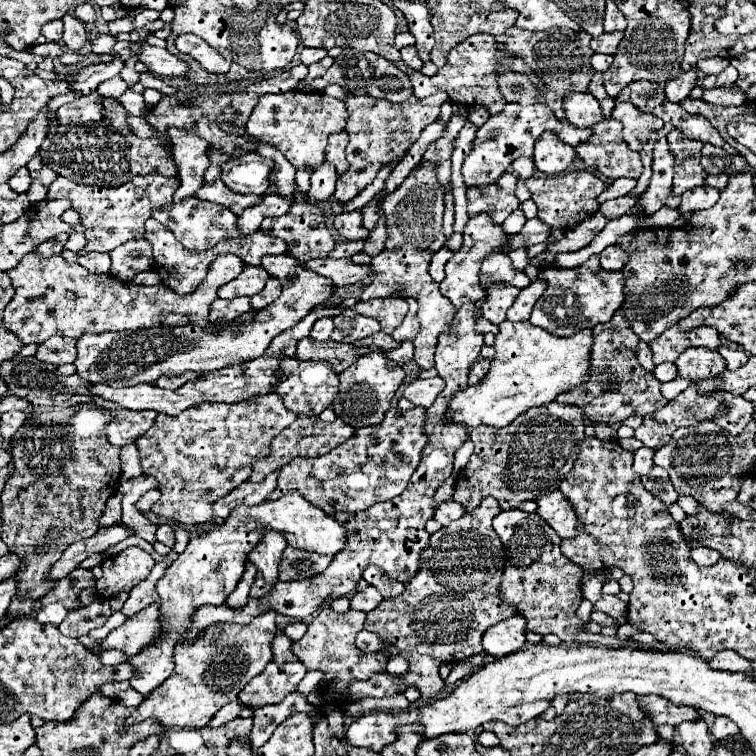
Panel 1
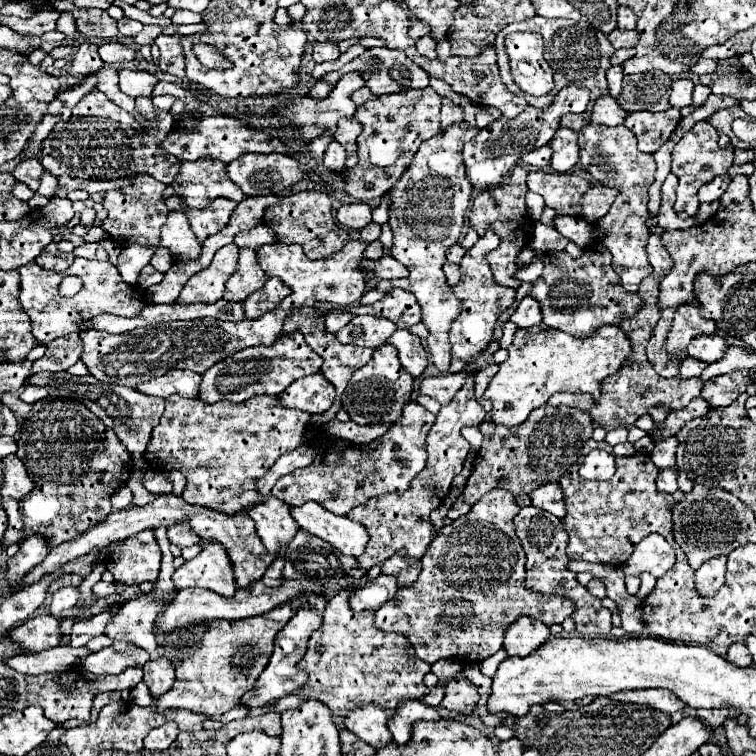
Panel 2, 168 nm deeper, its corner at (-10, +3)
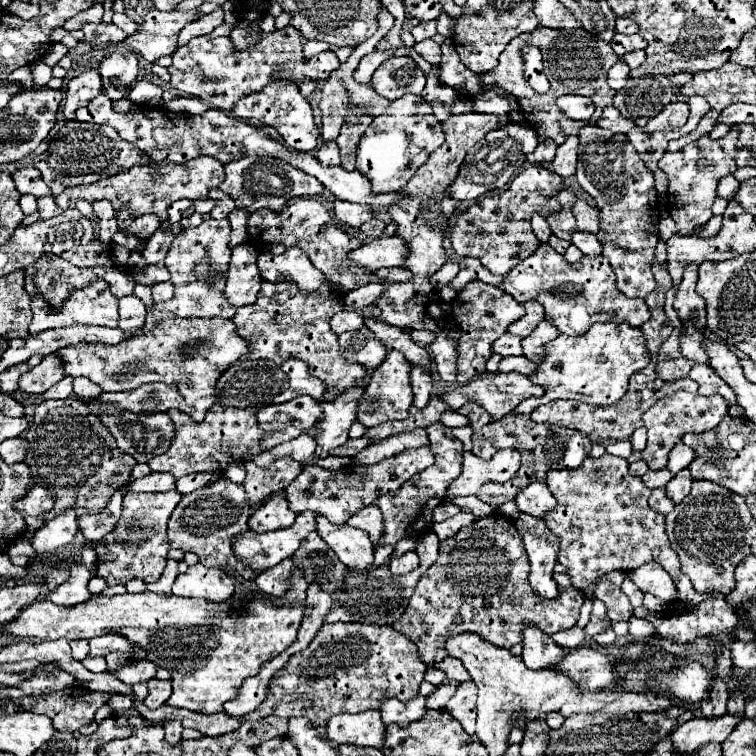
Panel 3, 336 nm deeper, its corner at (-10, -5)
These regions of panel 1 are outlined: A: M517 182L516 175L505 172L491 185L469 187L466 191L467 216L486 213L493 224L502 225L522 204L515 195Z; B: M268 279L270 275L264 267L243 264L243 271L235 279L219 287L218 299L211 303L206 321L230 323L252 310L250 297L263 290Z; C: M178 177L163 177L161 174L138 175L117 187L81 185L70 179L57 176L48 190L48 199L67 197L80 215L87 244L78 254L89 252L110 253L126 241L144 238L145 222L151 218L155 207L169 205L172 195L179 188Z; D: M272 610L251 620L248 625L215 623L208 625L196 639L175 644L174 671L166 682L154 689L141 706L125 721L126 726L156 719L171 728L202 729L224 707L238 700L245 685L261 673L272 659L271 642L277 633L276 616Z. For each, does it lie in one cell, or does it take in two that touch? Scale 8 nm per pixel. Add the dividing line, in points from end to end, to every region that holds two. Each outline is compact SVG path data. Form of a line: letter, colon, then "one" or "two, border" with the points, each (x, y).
A: one
B: two, border (218, 298), (230, 299), (241, 295), (249, 298)
C: one
D: one

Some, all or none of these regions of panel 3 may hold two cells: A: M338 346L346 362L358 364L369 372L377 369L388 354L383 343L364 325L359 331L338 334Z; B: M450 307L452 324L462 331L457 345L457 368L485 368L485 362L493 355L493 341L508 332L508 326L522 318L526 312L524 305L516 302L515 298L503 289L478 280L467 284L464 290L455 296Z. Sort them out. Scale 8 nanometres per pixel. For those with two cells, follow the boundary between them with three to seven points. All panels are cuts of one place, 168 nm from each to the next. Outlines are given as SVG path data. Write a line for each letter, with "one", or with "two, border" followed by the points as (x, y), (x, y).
A: one
B: one

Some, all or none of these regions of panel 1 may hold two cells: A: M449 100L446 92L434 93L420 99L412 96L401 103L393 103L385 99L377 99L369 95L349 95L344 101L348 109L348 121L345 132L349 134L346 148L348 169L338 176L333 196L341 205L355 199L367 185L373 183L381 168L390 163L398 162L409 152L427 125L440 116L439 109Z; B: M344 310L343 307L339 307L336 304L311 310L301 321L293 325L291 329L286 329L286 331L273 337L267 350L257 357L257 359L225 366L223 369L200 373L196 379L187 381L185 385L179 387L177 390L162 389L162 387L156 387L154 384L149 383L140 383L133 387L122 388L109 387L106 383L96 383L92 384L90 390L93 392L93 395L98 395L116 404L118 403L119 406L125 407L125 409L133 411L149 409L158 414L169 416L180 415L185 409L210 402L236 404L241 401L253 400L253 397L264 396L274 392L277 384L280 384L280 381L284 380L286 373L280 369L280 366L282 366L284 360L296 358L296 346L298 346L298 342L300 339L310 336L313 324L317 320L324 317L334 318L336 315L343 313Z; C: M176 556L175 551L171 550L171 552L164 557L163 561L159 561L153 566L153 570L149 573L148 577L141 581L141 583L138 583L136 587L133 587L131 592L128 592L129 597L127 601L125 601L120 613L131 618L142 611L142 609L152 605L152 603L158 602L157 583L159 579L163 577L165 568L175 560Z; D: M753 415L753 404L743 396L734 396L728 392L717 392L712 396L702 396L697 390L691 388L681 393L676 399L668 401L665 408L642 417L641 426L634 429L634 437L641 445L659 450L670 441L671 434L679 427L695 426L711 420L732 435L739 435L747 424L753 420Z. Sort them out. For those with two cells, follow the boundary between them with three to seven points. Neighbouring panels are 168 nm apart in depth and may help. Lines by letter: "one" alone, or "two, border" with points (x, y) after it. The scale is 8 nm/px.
A: one
B: one
C: one
D: one

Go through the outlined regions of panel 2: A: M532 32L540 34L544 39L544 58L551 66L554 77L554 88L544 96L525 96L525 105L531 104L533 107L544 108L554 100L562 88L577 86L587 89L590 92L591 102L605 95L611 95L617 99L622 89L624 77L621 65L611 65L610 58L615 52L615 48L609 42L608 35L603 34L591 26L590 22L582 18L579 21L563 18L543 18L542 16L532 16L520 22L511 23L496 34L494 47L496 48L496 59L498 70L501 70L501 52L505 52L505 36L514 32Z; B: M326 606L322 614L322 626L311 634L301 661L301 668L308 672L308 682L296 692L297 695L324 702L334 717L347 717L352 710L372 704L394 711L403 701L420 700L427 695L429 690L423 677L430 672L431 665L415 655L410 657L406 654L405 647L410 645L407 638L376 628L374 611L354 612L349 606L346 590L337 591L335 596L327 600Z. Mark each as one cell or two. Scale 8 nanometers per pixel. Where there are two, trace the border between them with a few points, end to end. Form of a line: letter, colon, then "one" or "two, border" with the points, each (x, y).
A: two, border (611, 65), (605, 72), (609, 94)
B: one

